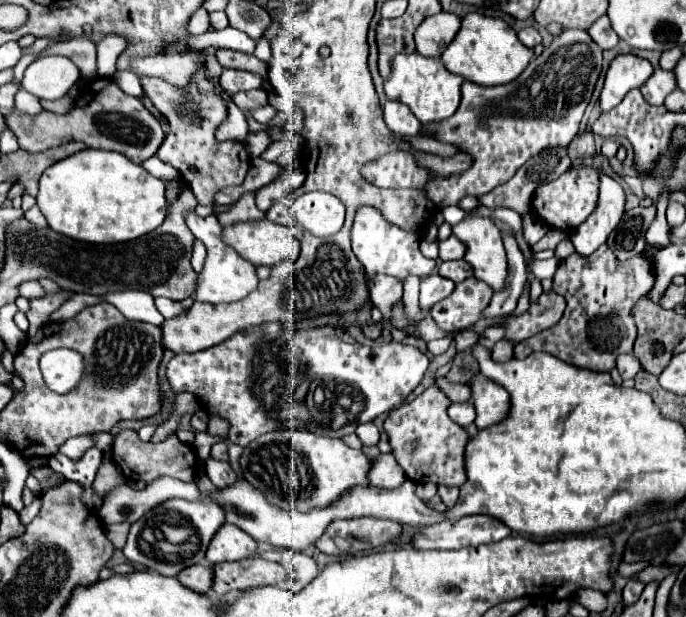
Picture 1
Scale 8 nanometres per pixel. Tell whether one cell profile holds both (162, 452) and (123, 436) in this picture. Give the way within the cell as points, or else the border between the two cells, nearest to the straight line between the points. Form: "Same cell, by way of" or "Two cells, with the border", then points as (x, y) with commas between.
Same cell, by way of (143, 447)

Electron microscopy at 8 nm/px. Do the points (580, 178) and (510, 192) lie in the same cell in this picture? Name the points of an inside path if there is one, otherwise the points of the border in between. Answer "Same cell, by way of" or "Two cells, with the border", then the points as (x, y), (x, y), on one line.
Two cells, with the border (530, 212), (531, 199), (534, 192), (540, 186), (552, 182), (552, 180), (557, 180), (573, 166)

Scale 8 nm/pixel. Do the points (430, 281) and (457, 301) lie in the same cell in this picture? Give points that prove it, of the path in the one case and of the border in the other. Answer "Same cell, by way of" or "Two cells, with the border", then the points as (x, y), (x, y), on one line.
Two cells, with the border (428, 314), (429, 311), (432, 309), (432, 306), (434, 306), (434, 304), (440, 303), (440, 300), (447, 298), (454, 291), (455, 284)

